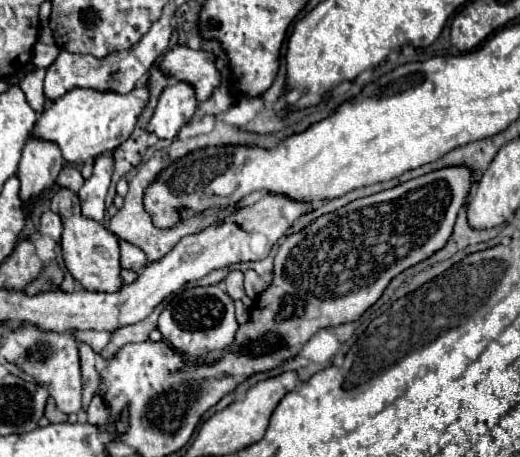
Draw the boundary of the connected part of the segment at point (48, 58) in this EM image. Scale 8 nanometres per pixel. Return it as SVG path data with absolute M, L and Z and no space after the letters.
M38 42L34 46L34 54L32 54L32 62L36 68L48 68L54 64L54 60L58 58L60 50L56 50L54 46L48 46L48 44L42 44Z

